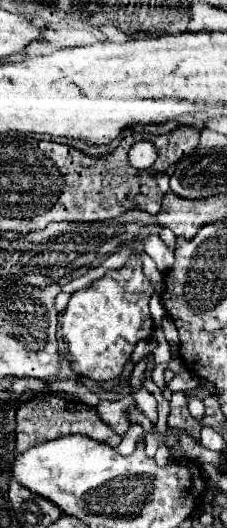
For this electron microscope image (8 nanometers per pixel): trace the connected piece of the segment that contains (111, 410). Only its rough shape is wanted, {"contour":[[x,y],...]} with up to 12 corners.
{"contour":[[128,394],[114,404],[102,400],[96,410],[118,432],[124,436],[130,422],[124,410],[134,404],[134,396]]}

